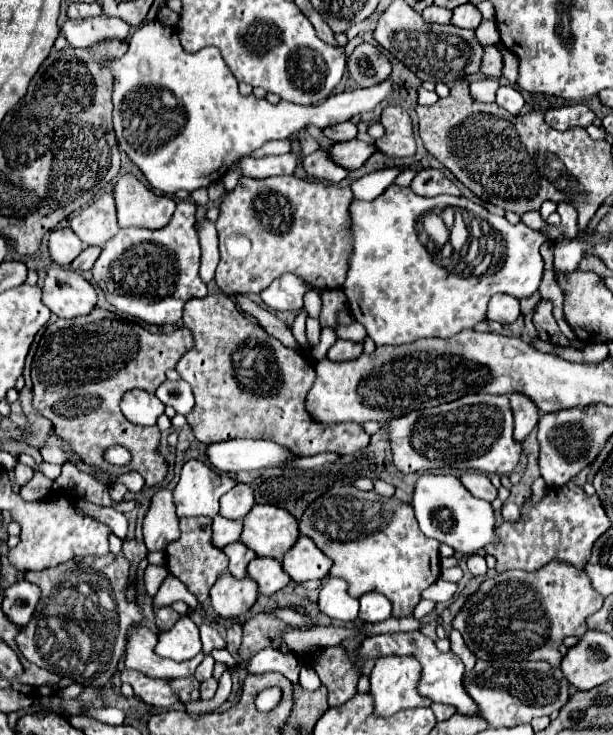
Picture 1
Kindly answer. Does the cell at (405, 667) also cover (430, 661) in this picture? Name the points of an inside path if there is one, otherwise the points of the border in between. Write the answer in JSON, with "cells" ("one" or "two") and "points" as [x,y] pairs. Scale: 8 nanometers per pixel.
{"cells":"two","points":[[377,659],[384,657],[416,658],[416,661],[420,664],[420,678],[416,691],[419,691],[421,696],[430,698],[432,703]]}

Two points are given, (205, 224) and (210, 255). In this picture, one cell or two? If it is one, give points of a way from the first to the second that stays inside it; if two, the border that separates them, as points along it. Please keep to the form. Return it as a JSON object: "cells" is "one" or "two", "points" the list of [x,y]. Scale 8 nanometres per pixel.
{"cells":"one","points":[[209,240]]}

